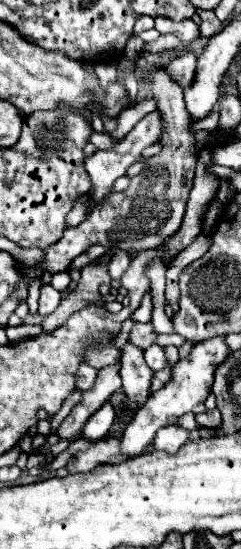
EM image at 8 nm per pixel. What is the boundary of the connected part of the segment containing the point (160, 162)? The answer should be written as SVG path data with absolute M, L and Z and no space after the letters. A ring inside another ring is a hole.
M158 70L154 76L154 98L158 102L158 110L164 114L164 138L160 140L164 144L164 150L148 160L148 172L140 172L138 176L134 176L124 192L108 194L108 198L100 206L96 206L80 226L66 228L64 236L44 250L44 266L40 270L28 270L30 276L40 276L44 270L54 274L66 270L68 264L78 254L86 252L92 244L128 246L130 252L138 252L144 248L160 246L164 238L176 234L184 216L188 194L192 190L196 170L194 158L198 158L194 156L196 140L190 132L188 112L184 112L182 88L176 86L162 70Z

